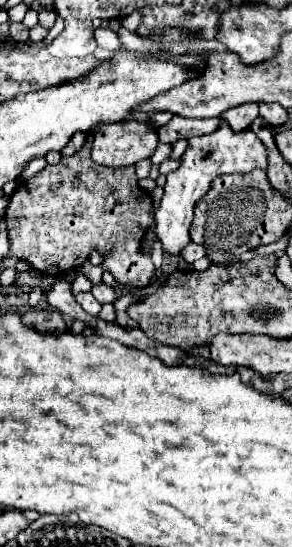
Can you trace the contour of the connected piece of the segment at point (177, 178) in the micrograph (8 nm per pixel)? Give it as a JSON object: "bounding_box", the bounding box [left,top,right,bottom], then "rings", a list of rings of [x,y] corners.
{"bounding_box":[155,121,267,255],"rings":[[[221,121],[213,137],[193,137],[181,157],[179,169],[167,175],[165,195],[161,199],[159,209],[155,211],[157,221],[157,235],[163,249],[169,255],[179,255],[181,249],[191,241],[189,239],[189,225],[193,219],[195,203],[209,191],[215,177],[225,173],[249,173],[253,169],[267,169],[267,153],[263,143],[251,129],[245,131],[231,131],[227,121]]]}

